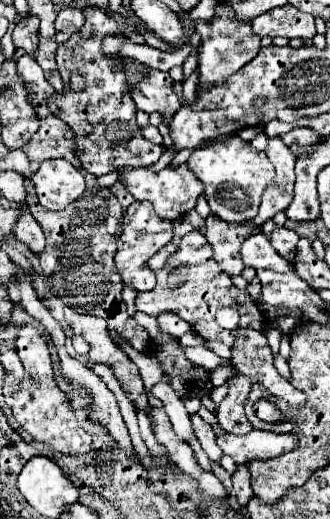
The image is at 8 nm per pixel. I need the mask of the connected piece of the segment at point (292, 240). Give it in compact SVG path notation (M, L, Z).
M276 227L272 237L270 237L270 243L272 247L276 249L276 253L280 253L286 261L292 261L294 255L296 255L296 243L298 243L298 233L286 229L286 227Z

